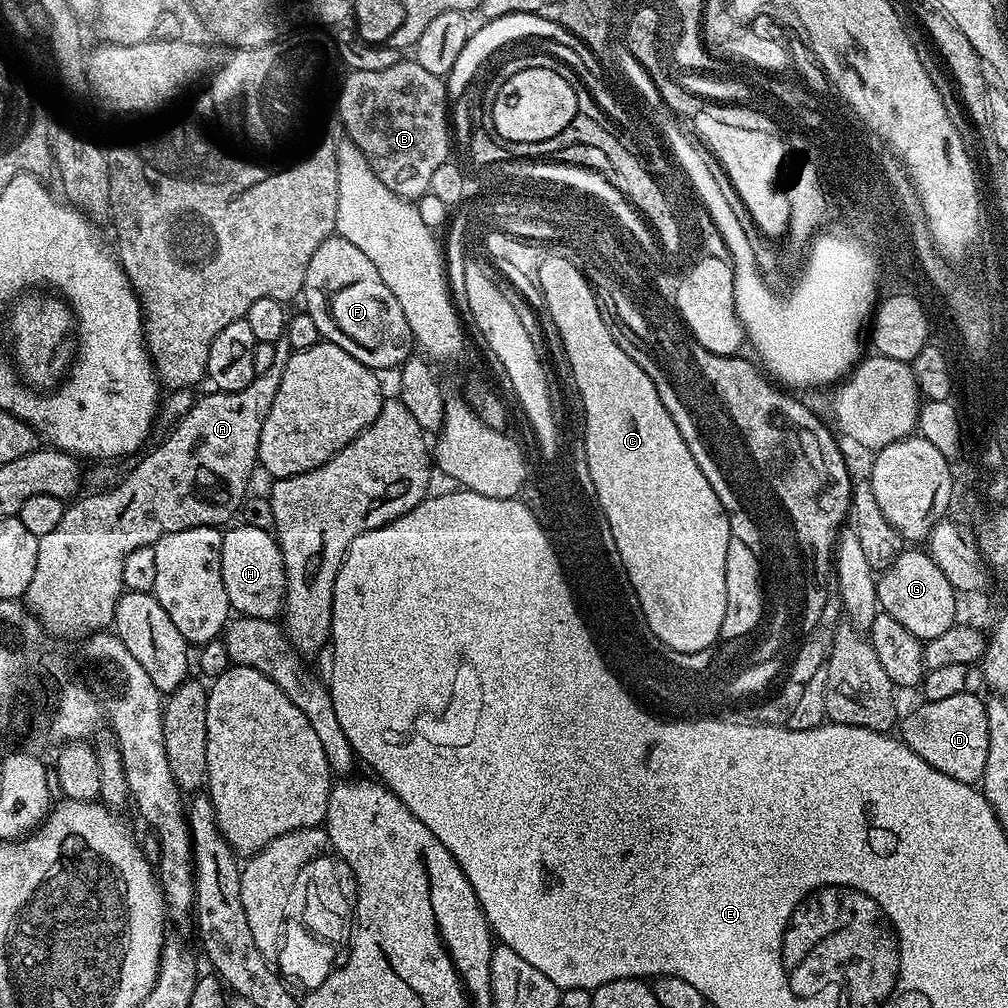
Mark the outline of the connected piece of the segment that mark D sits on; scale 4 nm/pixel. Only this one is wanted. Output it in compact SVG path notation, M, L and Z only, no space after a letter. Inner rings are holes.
M969 690L951 698L924 700L898 724L898 736L904 745L922 762L930 762L934 770L958 778L958 782L975 785L983 781L986 770L986 750L990 750L990 730L986 726L985 701Z

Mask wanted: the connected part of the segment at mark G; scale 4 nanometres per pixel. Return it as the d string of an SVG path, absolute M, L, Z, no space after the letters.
M927 551L901 552L899 558L879 573L876 581L878 590L878 602L882 611L890 614L890 618L902 622L910 634L917 636L921 642L930 638L938 638L950 626L957 623L955 614L955 596L957 591L950 586L946 574L938 570L938 566L932 561Z

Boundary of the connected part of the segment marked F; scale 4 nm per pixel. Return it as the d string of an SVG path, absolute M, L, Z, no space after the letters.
M339 234L329 236L326 242L322 242L322 246L318 246L318 250L314 250L314 258L310 258L310 266L306 266L303 300L303 307L310 318L314 318L321 337L329 344L342 346L346 354L358 358L358 362L366 367L373 370L396 370L413 355L412 331L406 322L406 314L402 314L402 306L398 306L398 298L390 294L390 286L382 282L382 274L378 274L374 262L370 262L370 258L366 258L366 254L362 254L354 242L346 242Z

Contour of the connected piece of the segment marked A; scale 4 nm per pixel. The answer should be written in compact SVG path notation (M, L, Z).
M279 340L274 344L274 362L270 362L270 370L257 372L246 390L227 395L212 390L209 396L200 396L193 408L175 421L176 429L153 452L145 451L135 461L137 464L111 487L92 490L88 492L89 496L73 499L65 507L58 526L38 537L34 578L30 578L30 586L22 600L40 621L45 633L83 638L107 629L116 618L116 607L124 588L122 565L130 550L138 550L138 546L155 546L166 534L178 530L190 530L194 526L214 528L229 523L227 520L239 510L248 492L252 475L258 472L262 422L266 422L266 414L270 414L270 406L274 406L274 394L278 394L278 386L282 383L282 370L286 370L286 362L290 362L292 354L290 342Z

